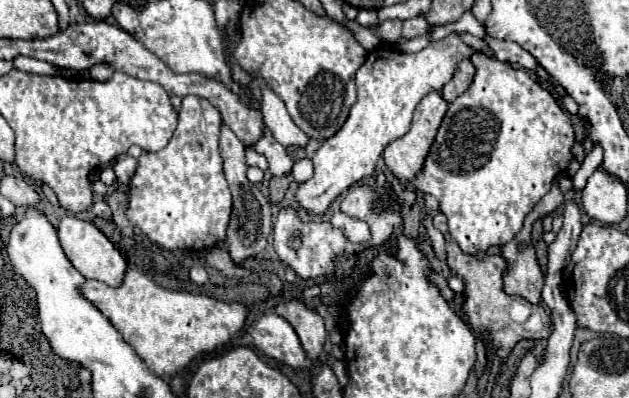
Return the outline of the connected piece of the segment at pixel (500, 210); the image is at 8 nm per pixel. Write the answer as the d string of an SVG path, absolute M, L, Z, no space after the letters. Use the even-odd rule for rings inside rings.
M474 53L470 61L476 67L474 81L466 93L450 103L424 169L414 183L418 191L438 199L440 211L448 219L448 231L460 249L476 255L492 245L504 245L514 239L522 229L524 217L550 191L554 177L568 169L573 159L574 127L569 113L561 108L566 91L551 79L534 80L524 69L490 59L484 53Z

